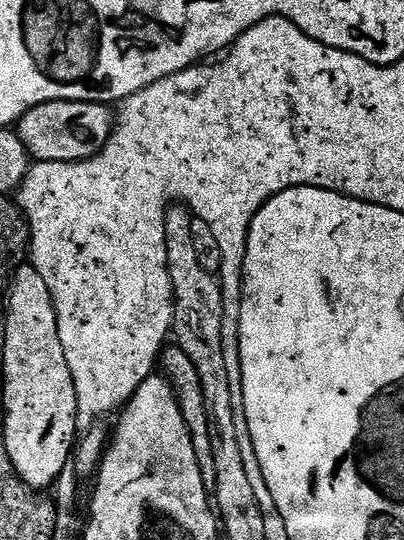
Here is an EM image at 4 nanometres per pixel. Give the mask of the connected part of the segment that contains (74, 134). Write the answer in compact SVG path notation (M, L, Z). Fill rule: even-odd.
M51 101L28 109L18 122L18 132L22 143L28 149L29 158L37 161L88 161L95 153L104 149L110 139L114 124L114 113L107 104L98 101Z

